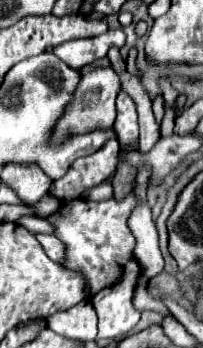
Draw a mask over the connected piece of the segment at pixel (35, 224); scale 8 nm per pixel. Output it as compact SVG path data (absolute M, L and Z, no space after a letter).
M22 216L22 218L18 220L18 224L24 226L24 228L28 228L32 234L38 234L38 232L54 234L54 228L50 226L50 222L48 222L48 220L42 220L42 218L38 218L38 216Z

